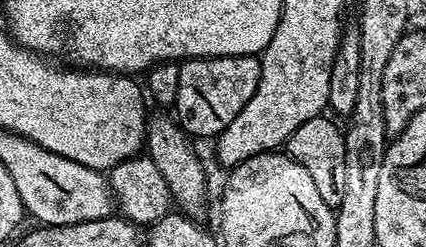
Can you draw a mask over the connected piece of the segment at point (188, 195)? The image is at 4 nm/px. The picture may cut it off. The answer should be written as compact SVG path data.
M158 113L146 123L145 153L156 164L156 168L160 168L160 176L164 176L164 182L168 184L173 205L187 218L201 219L201 214L206 210L206 170L194 151L195 143L190 135L169 113Z

